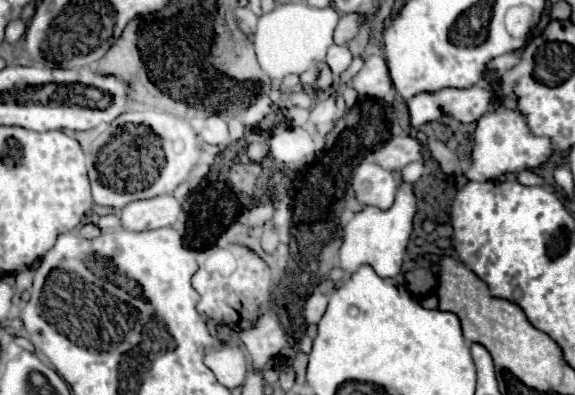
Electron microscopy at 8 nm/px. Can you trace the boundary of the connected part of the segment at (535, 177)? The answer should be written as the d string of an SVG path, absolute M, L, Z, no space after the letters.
M519 172L517 182L525 184L525 186L545 186L545 180L535 172Z

